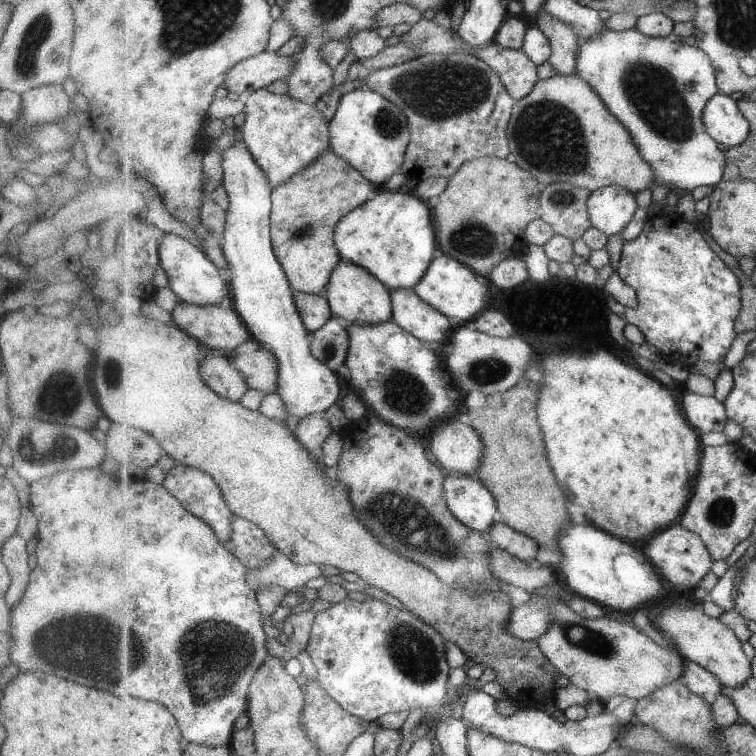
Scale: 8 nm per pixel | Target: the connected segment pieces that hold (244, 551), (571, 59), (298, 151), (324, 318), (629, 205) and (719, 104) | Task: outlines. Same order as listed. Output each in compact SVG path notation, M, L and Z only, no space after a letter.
M233 514L233 534L228 548L236 554L248 568L267 566L277 546L257 524L247 518Z
M544 5L537 15L536 23L552 43L553 54L548 62L556 74L578 74L577 54L581 50L581 45L573 26L569 26L569 22L563 22L561 18L555 18L553 14L547 14Z
M267 89L256 90L245 101L243 111L246 119L240 126L241 132L249 150L269 176L269 182L273 182L273 189L291 180L331 149L330 120L316 106L291 95L280 95Z
M296 291L294 296L297 310L300 311L310 334L323 328L333 318L333 312L325 294L305 294L305 292Z
M607 186L592 191L588 200L593 227L601 229L607 236L620 233L637 210L635 194L623 186Z
M717 93L704 110L705 128L725 149L743 144L751 132L740 102L725 93Z

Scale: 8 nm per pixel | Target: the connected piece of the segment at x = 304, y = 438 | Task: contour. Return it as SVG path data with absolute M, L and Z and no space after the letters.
M325 413L311 414L309 418L303 418L299 424L295 425L294 433L301 440L301 444L319 460L323 468L328 468L323 463L323 442L331 434L333 428L329 420L325 418Z

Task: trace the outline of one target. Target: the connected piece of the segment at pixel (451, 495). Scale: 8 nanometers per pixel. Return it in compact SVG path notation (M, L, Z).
M447 473L445 500L453 514L473 530L485 532L501 519L493 492L477 475Z

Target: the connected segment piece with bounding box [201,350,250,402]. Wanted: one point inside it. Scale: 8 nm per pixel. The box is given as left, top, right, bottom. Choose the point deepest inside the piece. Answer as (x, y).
(220, 373)

